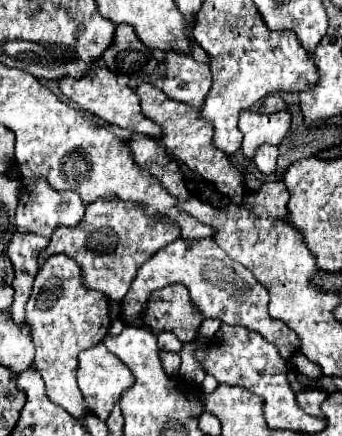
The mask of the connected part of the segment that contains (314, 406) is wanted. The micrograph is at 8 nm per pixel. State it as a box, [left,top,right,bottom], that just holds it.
[296,387,326,417]

